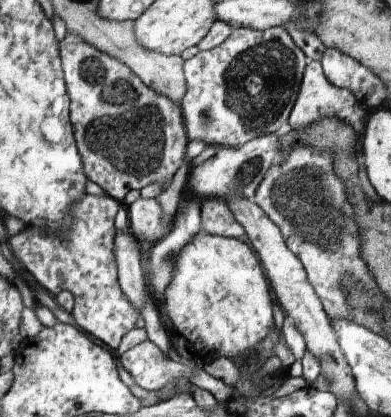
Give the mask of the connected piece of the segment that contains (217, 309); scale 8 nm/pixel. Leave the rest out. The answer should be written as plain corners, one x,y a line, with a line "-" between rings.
204,231
198,232
178,252
170,283
161,301
165,303
166,315
170,317
178,335
183,335
192,343
196,356
206,360
214,357
227,357
236,363
248,360
250,355
254,355
255,347
270,335
275,320
270,287
254,251
246,243
238,241
238,238
212,235

